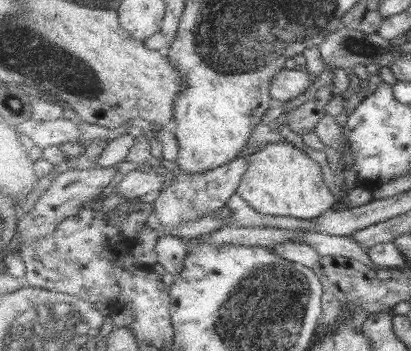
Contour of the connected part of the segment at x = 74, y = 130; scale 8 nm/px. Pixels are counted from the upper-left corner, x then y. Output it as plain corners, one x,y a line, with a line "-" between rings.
56,119
53,121
26,121
20,125
20,131
30,137
30,125
32,125
32,139
38,147
48,149
49,147
61,146
69,141
80,142
80,127
77,119

